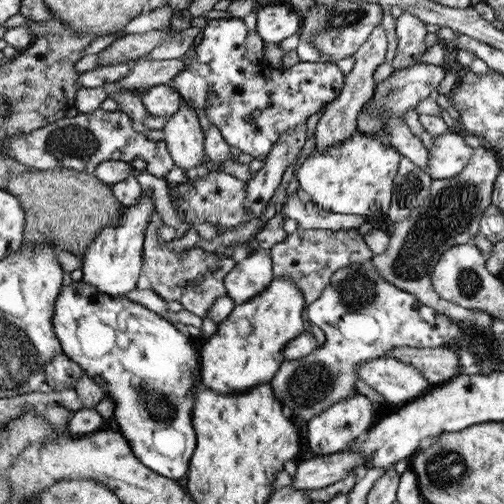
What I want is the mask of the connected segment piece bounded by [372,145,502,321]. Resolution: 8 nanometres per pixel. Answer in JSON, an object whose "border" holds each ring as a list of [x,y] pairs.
{"border":[[[481,145],[473,149],[468,165],[460,174],[449,179],[433,180],[428,196],[428,208],[415,208],[411,215],[395,224],[395,229],[392,224],[388,248],[372,259],[384,280],[413,294],[420,302],[426,303],[426,306],[451,319],[463,321],[472,318],[470,309],[440,298],[430,277],[442,253],[453,246],[471,243],[479,234],[480,220],[486,208],[492,204],[492,190],[501,168],[498,154]]]}

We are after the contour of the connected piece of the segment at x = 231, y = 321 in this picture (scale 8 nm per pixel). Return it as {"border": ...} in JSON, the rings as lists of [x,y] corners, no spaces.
{"border":[[[278,277],[258,296],[252,297],[243,305],[236,305],[230,316],[217,324],[215,334],[201,342],[203,385],[218,393],[240,393],[270,382],[284,364],[284,352],[289,342],[305,332],[302,319],[304,304],[304,293],[296,286],[296,281],[292,277]]]}

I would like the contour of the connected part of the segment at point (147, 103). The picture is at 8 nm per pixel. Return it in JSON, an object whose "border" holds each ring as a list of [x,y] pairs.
{"border":[[[158,85],[140,93],[140,97],[148,115],[171,117],[178,109],[182,99],[180,94],[170,85]]]}

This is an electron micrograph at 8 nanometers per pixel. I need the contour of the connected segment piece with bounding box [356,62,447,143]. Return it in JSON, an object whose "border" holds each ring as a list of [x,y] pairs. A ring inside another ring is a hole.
{"border":[[[422,62],[403,69],[396,69],[389,78],[377,84],[372,100],[358,114],[356,130],[362,131],[366,135],[374,135],[374,137],[378,137],[382,142],[387,143],[386,121],[388,121],[388,117],[398,115],[398,117],[405,119],[406,111],[416,109],[416,105],[422,100],[437,95],[436,89],[444,80],[446,71],[447,68],[444,66],[441,67]]]}

